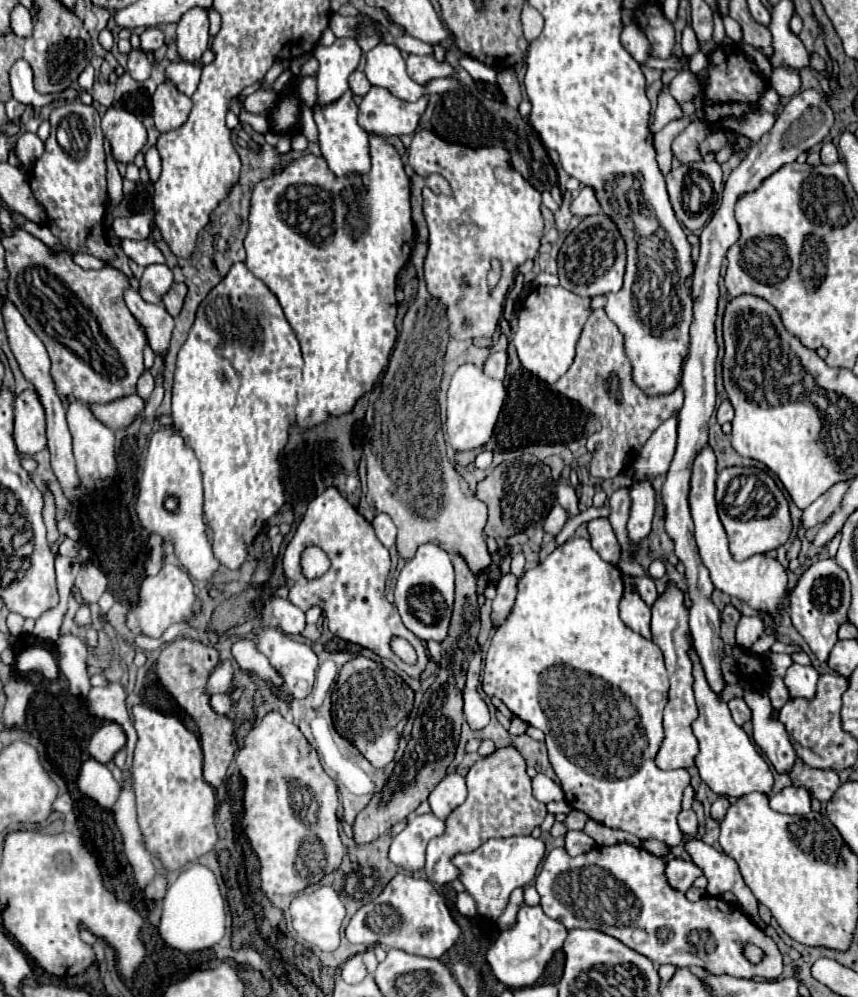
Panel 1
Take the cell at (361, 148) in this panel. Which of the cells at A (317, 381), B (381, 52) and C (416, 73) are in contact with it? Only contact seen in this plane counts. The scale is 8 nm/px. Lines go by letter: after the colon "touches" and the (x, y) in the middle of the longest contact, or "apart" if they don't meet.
A: touches (353, 173)
B: apart
C: apart

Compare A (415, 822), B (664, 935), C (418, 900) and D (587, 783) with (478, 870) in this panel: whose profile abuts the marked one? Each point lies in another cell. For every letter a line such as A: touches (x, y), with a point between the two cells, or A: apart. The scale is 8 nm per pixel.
A: apart
B: touches (538, 869)
C: apart
D: apart

